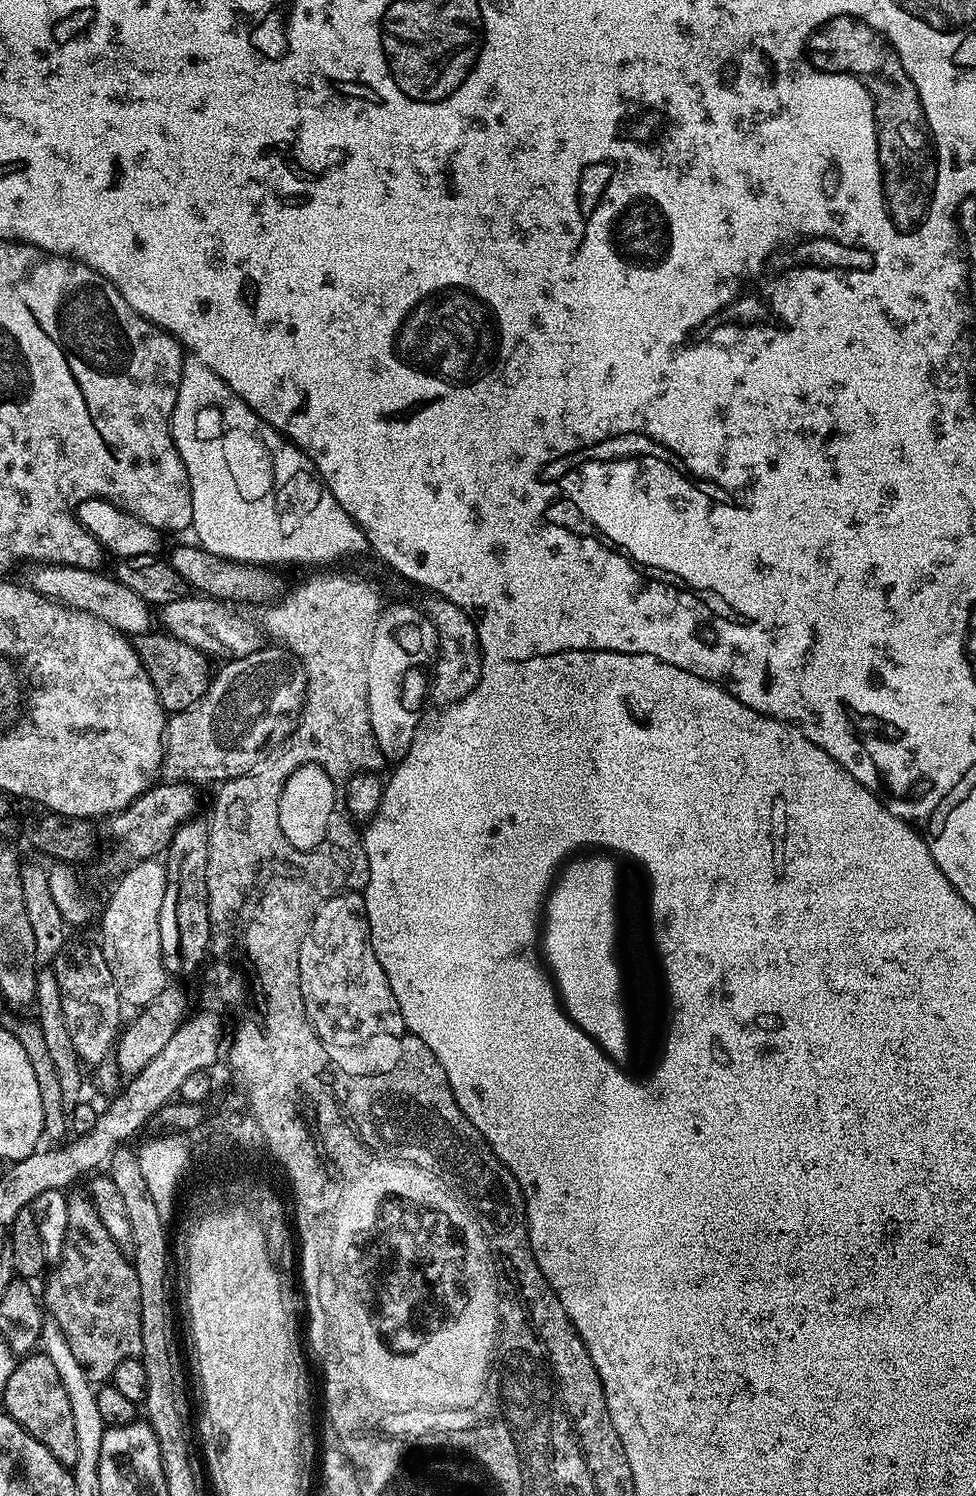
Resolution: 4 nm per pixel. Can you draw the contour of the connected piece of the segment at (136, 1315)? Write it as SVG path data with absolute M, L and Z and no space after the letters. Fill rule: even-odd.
M75 1192L68 1196L64 1245L59 1259L55 1261L56 1269L52 1268L47 1273L48 1285L45 1286L44 1292L42 1288L42 1304L47 1315L66 1336L66 1342L70 1342L70 1350L86 1370L88 1379L93 1382L108 1382L111 1381L114 1370L118 1370L118 1362L140 1356L142 1306L138 1278L136 1271L132 1269L131 1259L125 1255L120 1245L114 1242L114 1238L110 1238L106 1226L102 1226L102 1218L98 1218L98 1210L91 1195L84 1193L83 1196L82 1193Z

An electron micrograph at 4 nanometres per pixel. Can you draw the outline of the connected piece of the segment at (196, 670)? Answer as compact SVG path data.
M149 630L135 637L136 653L154 686L165 713L181 712L194 706L204 697L214 672L208 669L205 649L190 646L184 640L168 635L163 630Z

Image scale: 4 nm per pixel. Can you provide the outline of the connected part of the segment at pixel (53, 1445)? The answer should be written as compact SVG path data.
M28 1354L17 1363L16 1369L6 1382L6 1390L2 1393L3 1411L7 1412L22 1430L26 1430L58 1462L72 1469L78 1462L78 1442L74 1434L74 1418L70 1414L70 1398L66 1398L66 1386L62 1386L62 1378L58 1378L58 1369L54 1362L43 1354Z

